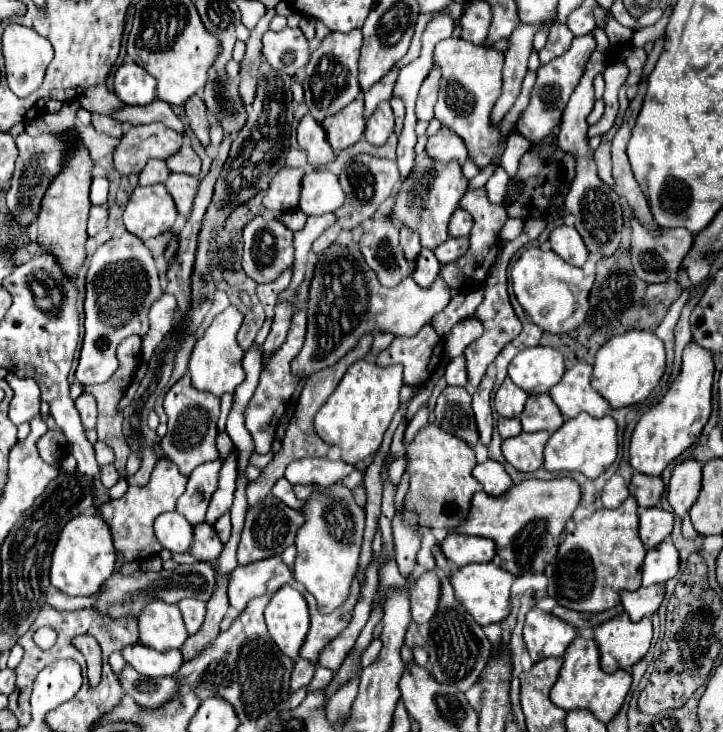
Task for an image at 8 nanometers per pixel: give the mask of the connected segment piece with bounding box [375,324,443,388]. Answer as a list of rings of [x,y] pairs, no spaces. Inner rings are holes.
[[[425,324],[419,334],[415,336],[397,336],[389,348],[385,348],[377,358],[375,358],[375,364],[379,366],[395,366],[395,364],[401,364],[403,366],[403,382],[411,388],[421,388],[437,370],[439,362],[441,362],[441,356],[443,356],[443,344],[441,344],[441,338],[439,334],[433,330],[431,324]]]

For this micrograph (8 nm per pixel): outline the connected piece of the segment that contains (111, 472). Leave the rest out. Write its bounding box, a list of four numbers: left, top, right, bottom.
[101,464,119,488]

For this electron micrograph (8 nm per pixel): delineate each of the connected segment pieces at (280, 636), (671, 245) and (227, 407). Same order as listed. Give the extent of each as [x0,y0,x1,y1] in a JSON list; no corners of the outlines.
[[265,584,309,658],[631,218,693,284],[219,394,233,432]]

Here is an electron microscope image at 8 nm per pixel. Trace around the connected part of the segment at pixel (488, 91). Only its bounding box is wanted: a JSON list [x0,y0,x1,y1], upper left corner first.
[434,38,509,170]

